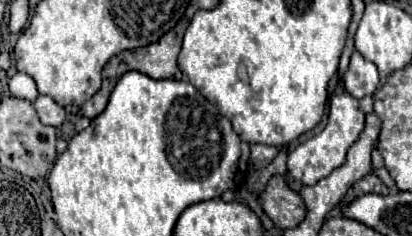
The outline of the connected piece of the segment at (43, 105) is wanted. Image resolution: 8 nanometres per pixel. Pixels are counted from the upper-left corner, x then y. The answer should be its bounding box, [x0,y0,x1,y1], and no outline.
[32,96,66,126]

